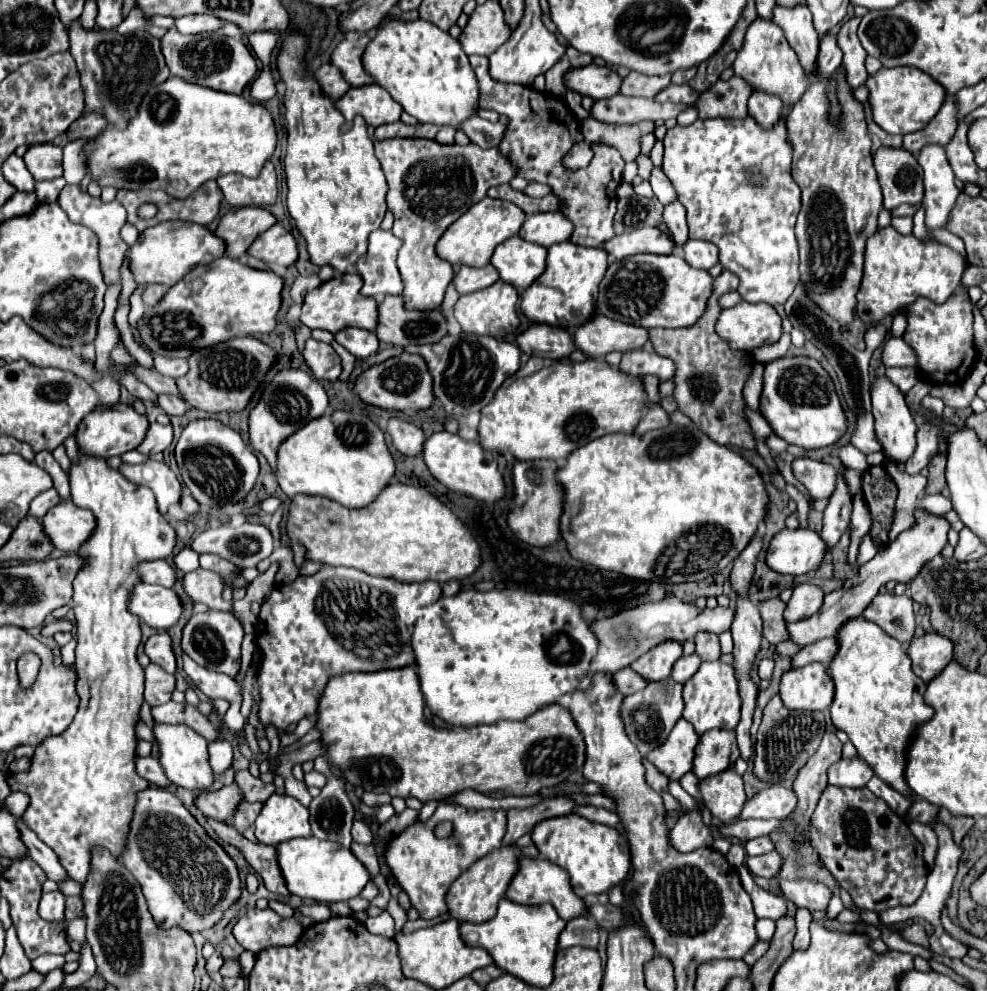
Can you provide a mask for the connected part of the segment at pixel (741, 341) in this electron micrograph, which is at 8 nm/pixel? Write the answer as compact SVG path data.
M741 302L735 308L723 310L717 322L717 334L729 344L731 350L739 350L739 352L751 352L759 346L765 344L775 344L781 334L781 316L775 312L773 306L769 304L749 304L749 302Z

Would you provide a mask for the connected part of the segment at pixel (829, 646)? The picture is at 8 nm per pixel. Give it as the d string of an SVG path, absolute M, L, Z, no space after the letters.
M825 638L819 640L811 646L801 648L793 658L791 658L791 668L801 668L805 664L811 662L821 662L821 664L829 664L829 660L835 656L837 652L837 640L835 638Z

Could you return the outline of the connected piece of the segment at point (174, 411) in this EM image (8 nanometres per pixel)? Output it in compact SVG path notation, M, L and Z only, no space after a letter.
M157 396L157 404L169 416L183 416L187 410L187 404L183 400L179 400L179 396Z

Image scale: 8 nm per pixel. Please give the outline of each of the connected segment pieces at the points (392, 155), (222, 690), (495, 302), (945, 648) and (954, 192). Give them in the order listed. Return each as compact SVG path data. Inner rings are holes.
M425 138L375 140L375 156L381 162L389 186L387 208L395 216L391 232L403 240L397 266L405 282L405 306L417 310L437 308L453 278L453 266L435 252L437 240L459 216L483 200L491 186L511 182L519 168L515 168L499 148L483 150L471 142L467 146L445 146Z
M183 654L183 670L207 698L211 698L211 700L225 698L229 704L238 702L239 708L242 696L240 688L233 678L229 678L225 674L219 674L219 672L211 672L211 670L199 666L187 654Z
M497 280L489 288L483 288L479 292L461 296L457 300L457 304L455 304L455 318L463 326L463 330L471 332L471 334L479 334L479 336L481 334L499 334L499 332L513 334L519 328L517 300L519 300L517 288L507 284L507 282L503 282L503 280Z
M925 634L921 638L911 640L907 648L907 656L911 658L913 672L923 680L933 680L953 658L953 644L951 640L939 634Z
M929 144L919 154L919 164L925 172L925 196L923 206L927 210L925 226L929 232L947 226L947 216L955 206L959 188L955 186L955 176L949 166L943 146Z

